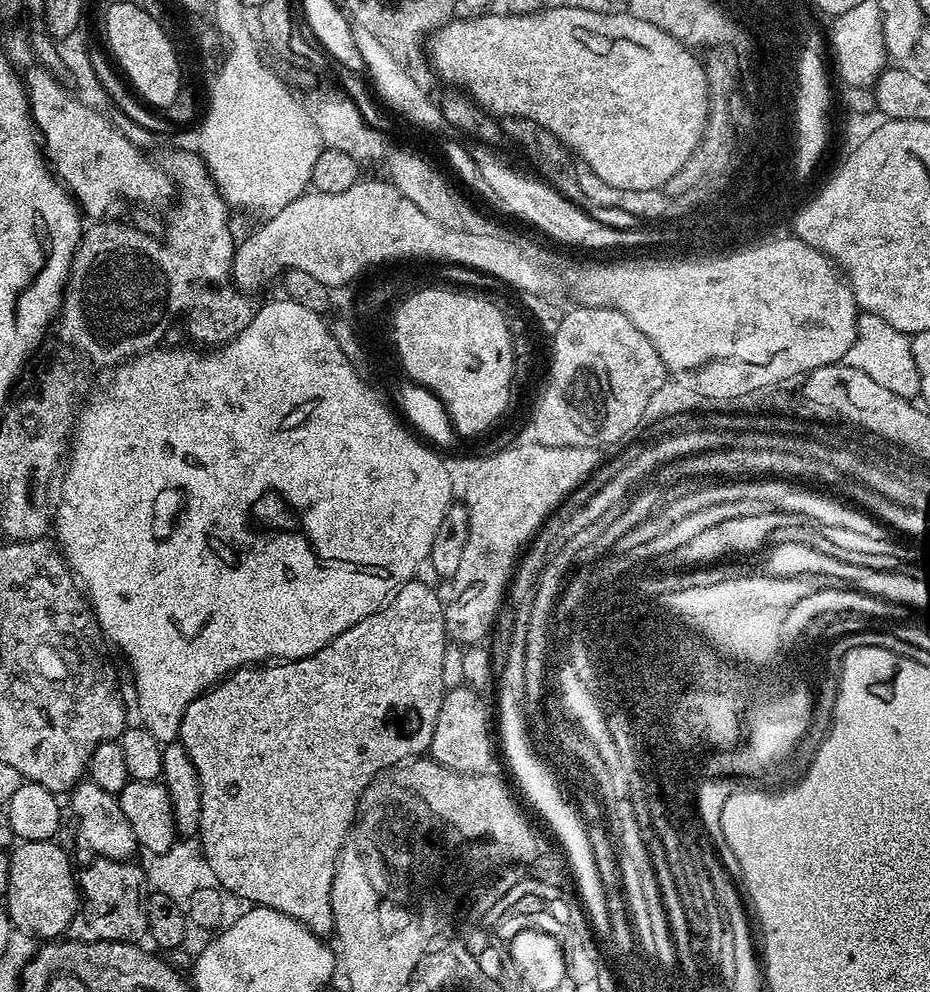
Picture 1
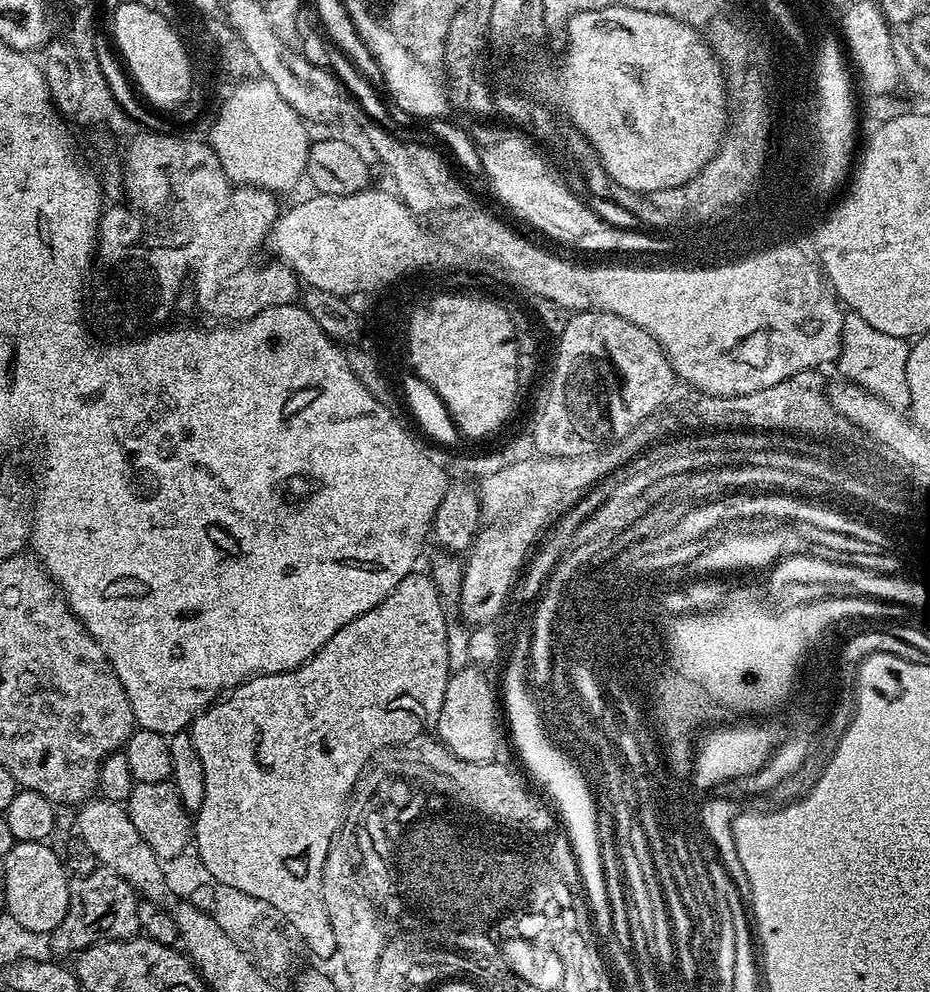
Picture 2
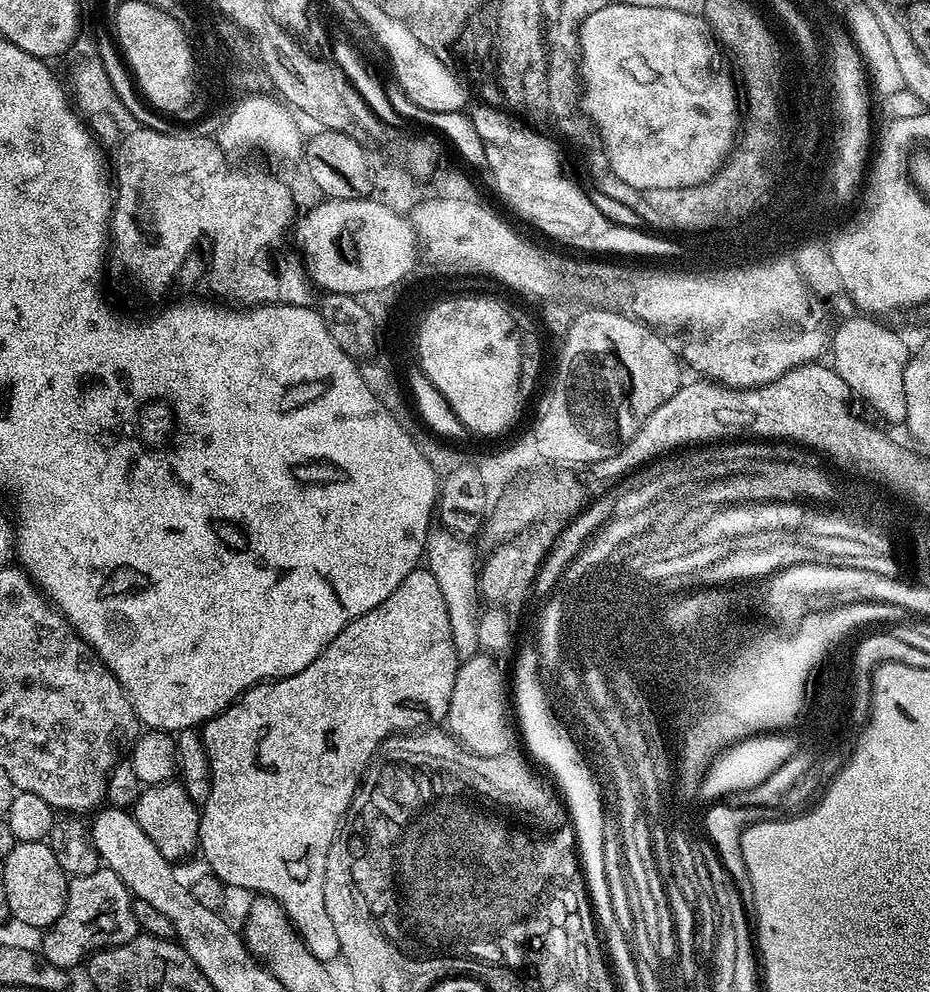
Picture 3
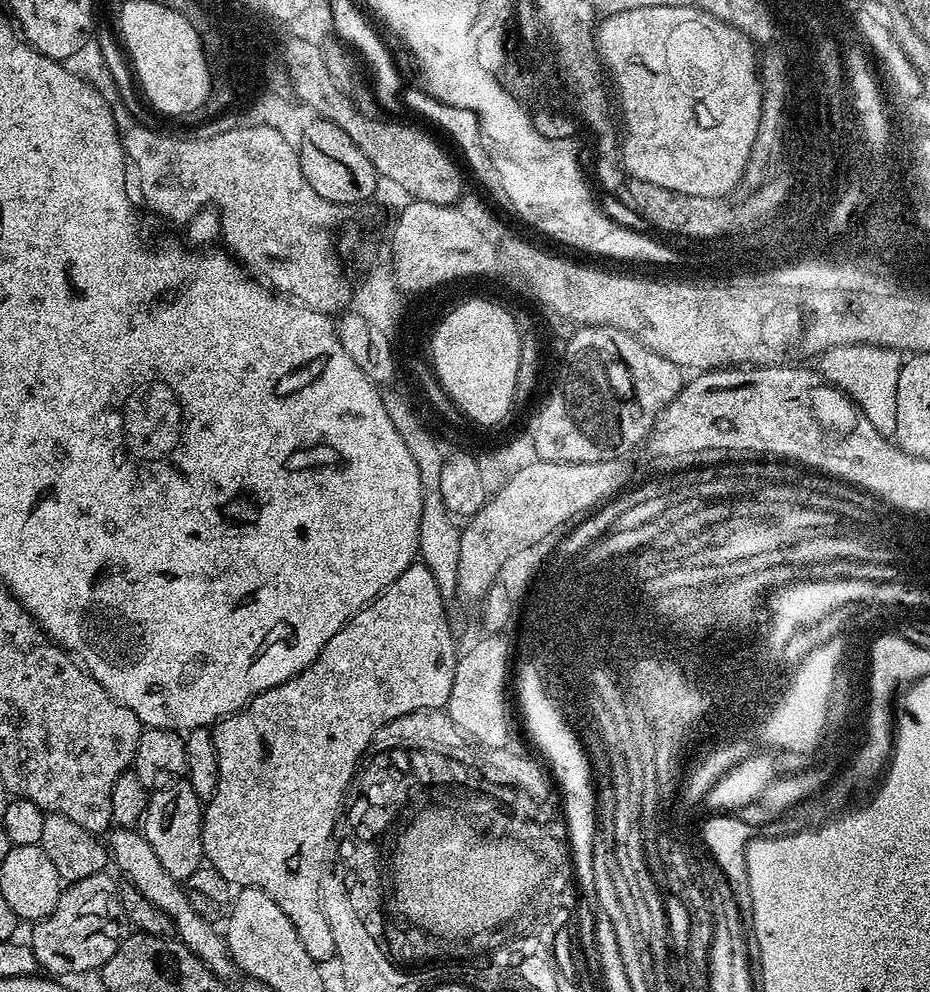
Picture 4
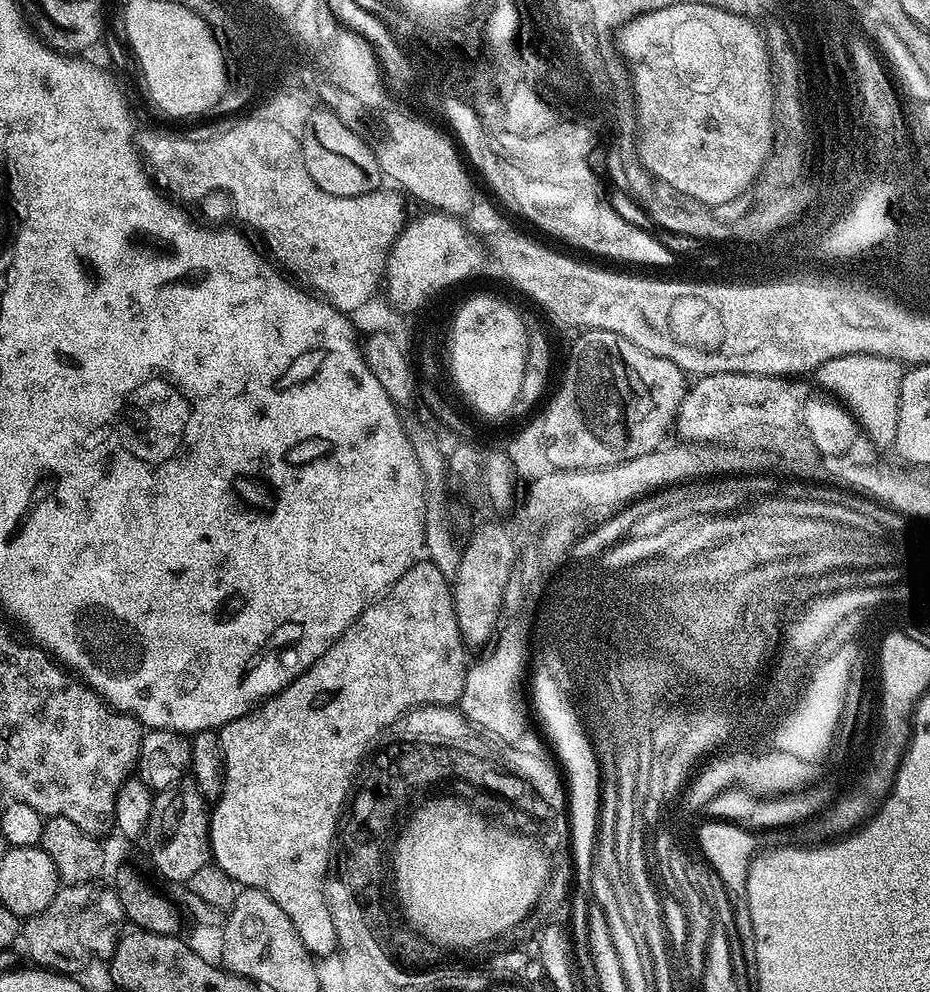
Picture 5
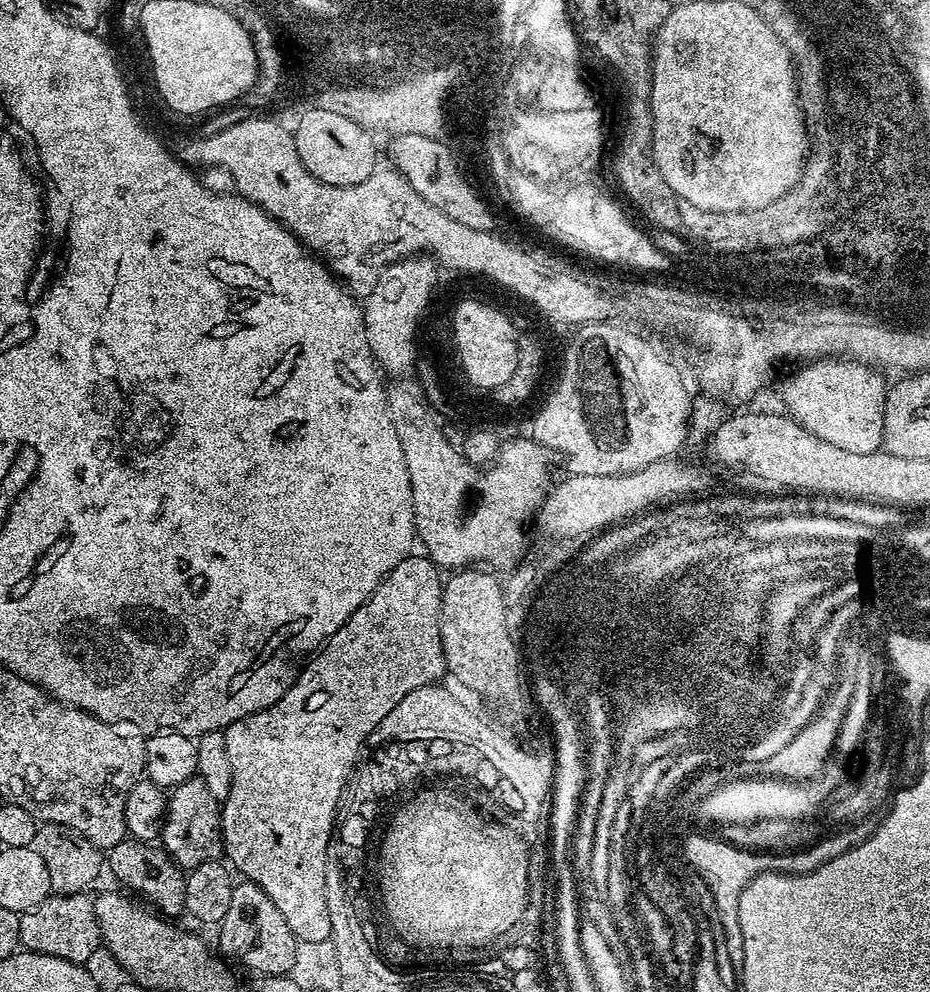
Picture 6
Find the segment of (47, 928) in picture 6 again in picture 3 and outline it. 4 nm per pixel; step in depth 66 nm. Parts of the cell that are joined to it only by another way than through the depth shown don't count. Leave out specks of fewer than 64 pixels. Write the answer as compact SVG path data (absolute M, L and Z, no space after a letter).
M102 866L94 874L75 877L68 886L66 906L58 922L43 933L44 941L38 944L39 951L54 966L65 970L79 969L100 949L120 947L136 937L138 929L132 902L127 886L114 870Z

